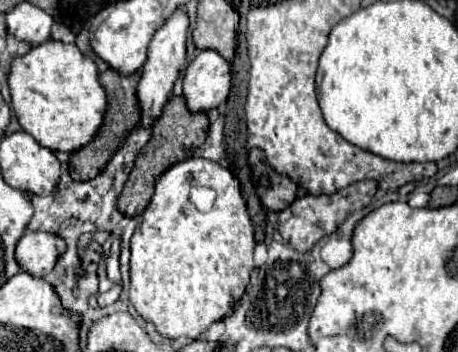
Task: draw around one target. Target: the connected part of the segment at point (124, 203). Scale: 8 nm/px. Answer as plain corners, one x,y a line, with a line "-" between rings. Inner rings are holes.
172,96
166,102
166,106
162,108
162,114
158,116
158,122
154,122
154,126
152,126
152,138
140,150
140,154
134,162
134,168
128,176
128,182
124,184
122,194
118,196
118,210
126,216
142,214
144,208
148,206
150,198
154,196
154,184
156,184
158,176
162,172
166,172
172,164
190,158
192,146
196,150
206,140
208,126
210,126
210,122
208,122
206,112
190,112
186,108
184,96

